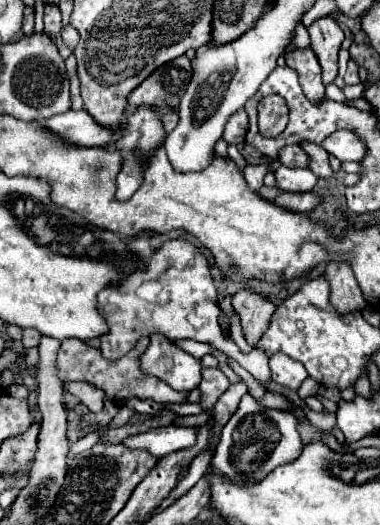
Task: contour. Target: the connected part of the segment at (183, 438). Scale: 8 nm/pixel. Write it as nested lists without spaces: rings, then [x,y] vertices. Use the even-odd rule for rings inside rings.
[[[168,425],[168,427],[158,427],[148,433],[140,433],[134,437],[128,437],[124,443],[130,449],[144,447],[152,451],[156,457],[164,457],[168,453],[192,447],[198,439],[200,427],[184,427],[184,425]]]

